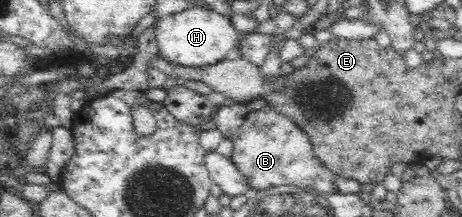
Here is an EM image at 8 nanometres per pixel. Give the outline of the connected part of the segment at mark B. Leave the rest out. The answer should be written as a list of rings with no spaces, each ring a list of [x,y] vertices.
[[[269,105],[255,111],[230,137],[233,153],[230,160],[249,180],[253,192],[291,186],[325,194],[357,194],[361,184],[353,179],[341,179],[333,174],[313,151],[310,139],[287,117],[277,114]]]

